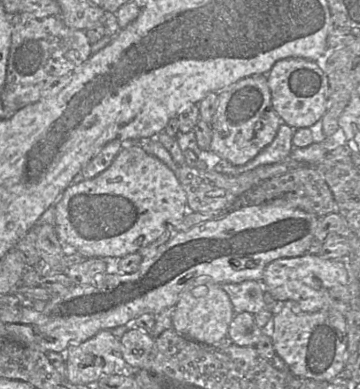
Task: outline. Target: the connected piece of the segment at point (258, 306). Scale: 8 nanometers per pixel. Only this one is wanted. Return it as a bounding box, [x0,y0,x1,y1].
[222,280,271,315]

